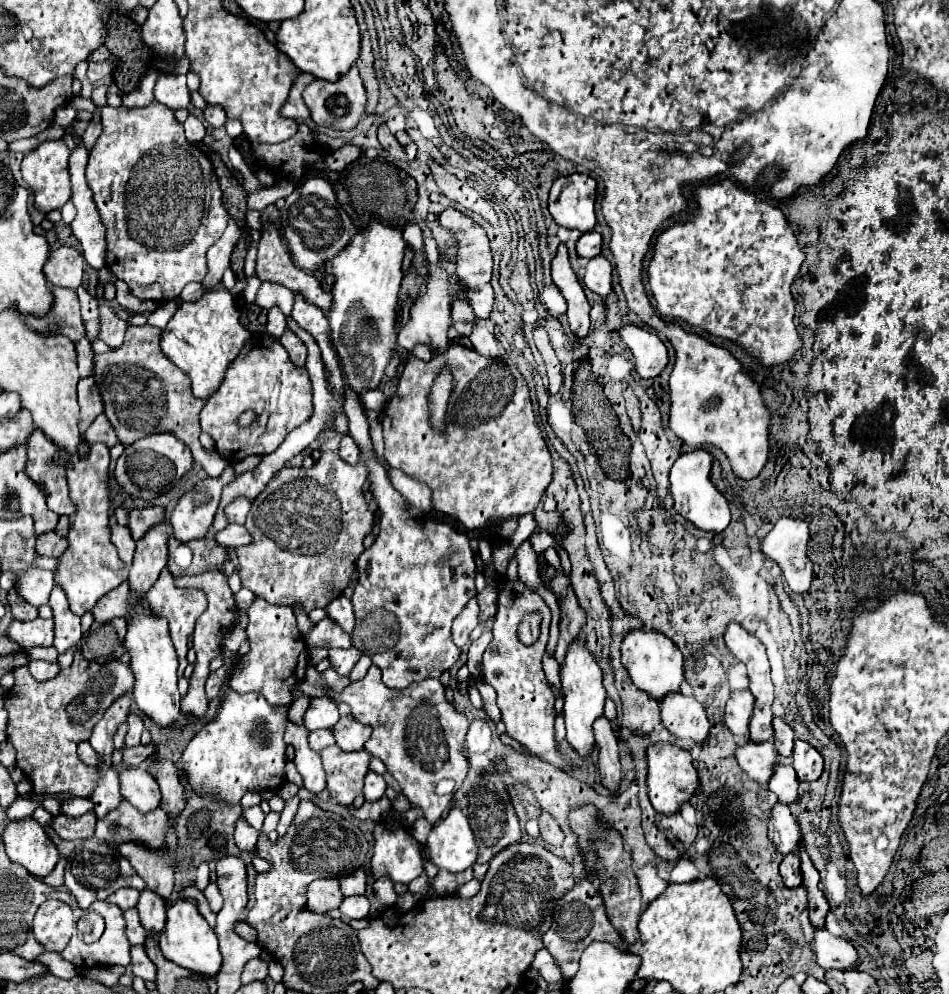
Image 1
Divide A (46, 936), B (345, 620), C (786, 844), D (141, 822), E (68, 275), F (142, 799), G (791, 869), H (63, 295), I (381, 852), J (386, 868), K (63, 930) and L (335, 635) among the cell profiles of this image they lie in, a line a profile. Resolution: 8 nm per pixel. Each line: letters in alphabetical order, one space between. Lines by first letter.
A K
B
C
D
E
F
G
H
I J
L

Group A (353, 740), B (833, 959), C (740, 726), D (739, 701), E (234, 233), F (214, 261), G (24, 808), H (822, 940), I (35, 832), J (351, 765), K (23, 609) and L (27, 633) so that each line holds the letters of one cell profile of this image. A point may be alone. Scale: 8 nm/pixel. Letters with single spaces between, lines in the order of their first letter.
A
B H
C D
E F
G
I
J
K
L

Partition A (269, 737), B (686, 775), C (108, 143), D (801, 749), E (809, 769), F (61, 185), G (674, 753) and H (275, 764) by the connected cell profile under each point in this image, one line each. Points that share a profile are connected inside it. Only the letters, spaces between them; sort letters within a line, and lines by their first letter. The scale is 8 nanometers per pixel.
A H
B G
C
D E
F

